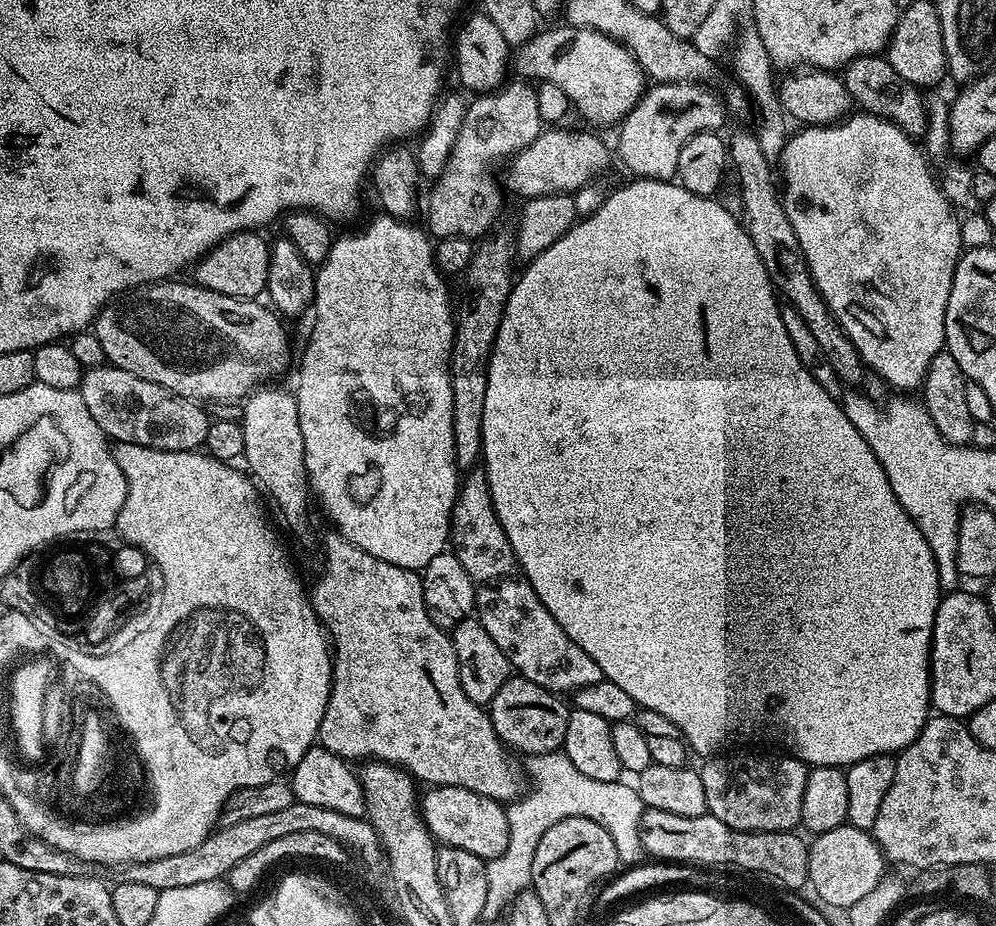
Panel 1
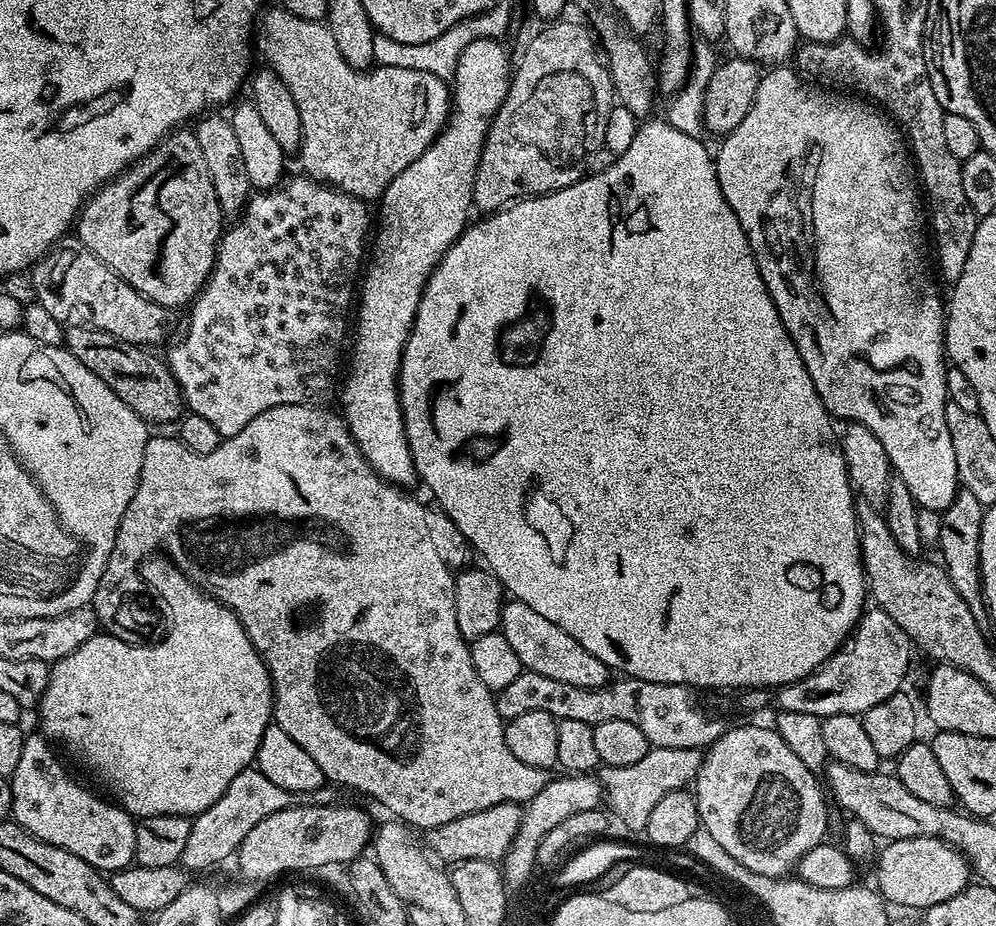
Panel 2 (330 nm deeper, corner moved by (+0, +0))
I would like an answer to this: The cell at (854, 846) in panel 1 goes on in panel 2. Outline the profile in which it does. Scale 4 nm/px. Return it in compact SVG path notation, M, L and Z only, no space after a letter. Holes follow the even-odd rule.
M906 838L905 840L893 840L885 843L883 847L879 849L878 859L879 858L880 861L878 861L876 864L876 880L880 884L876 884L878 885L880 895L882 895L887 903L892 906L894 906L894 904L901 904L901 906L904 908L920 908L919 910L926 910L938 902L946 902L950 898L954 898L958 895L958 893L969 887L970 884L970 880L968 880L968 872L970 876L970 865L968 861L965 860L961 852L956 851L956 849L952 848L947 842L944 840L939 840L938 838Z

